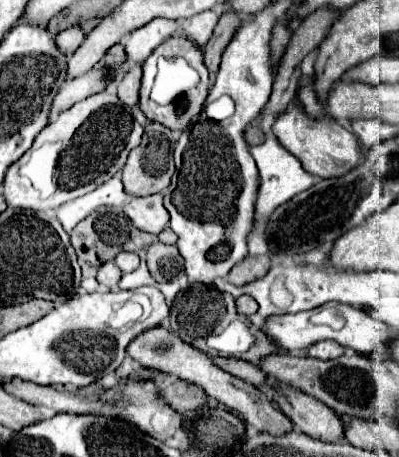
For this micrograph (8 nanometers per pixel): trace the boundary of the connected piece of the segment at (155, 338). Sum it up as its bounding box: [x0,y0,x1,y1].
[127,325,293,435]

